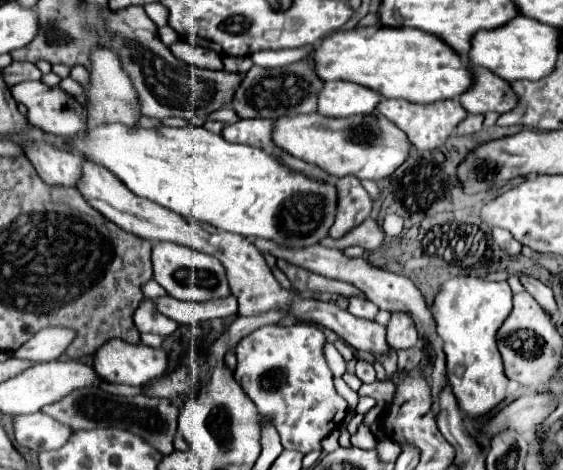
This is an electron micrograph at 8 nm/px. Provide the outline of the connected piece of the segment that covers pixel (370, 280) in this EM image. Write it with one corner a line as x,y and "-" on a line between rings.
253,240
253,246
261,254
271,254
277,260
281,258
281,260
289,260
289,264
299,264
301,268
309,268
309,272
317,272
321,276
329,276
333,280
343,280
343,282
349,282
349,284
357,286
381,310
389,312
389,306
391,306
391,312
409,314
413,318
413,324
415,324
419,336
429,336
435,342
437,332
435,332
433,314
431,314
427,302
423,300
421,292
415,288
415,284
409,278
387,272
387,270
381,270
381,268
375,268
365,258
347,258
347,256
343,256
341,250
325,248
325,246
319,246
319,244
315,244
313,248
277,248
277,244
269,244
269,240

